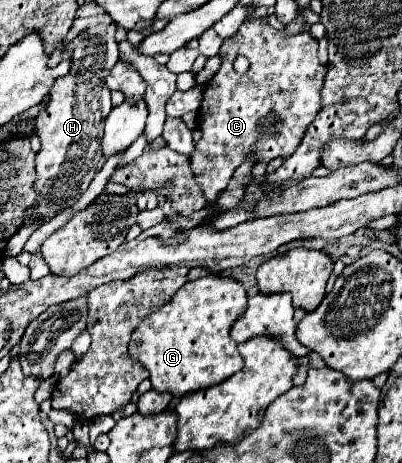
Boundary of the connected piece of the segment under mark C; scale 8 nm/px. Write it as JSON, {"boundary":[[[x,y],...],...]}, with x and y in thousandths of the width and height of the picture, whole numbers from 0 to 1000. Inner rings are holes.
{"boundary":[[[659,37],[609,45],[580,84],[560,84],[550,123],[550,149],[505,197],[495,235],[505,296],[475,335],[475,365],[515,438],[540,434],[619,330],[639,330],[654,352],[729,335],[749,292],[759,292],[799,235],[799,192],[813,162],[808,140],[789,123],[789,89],[769,67],[714,76],[679,63]],[[590,119],[614,123],[614,158],[580,149]]]}

